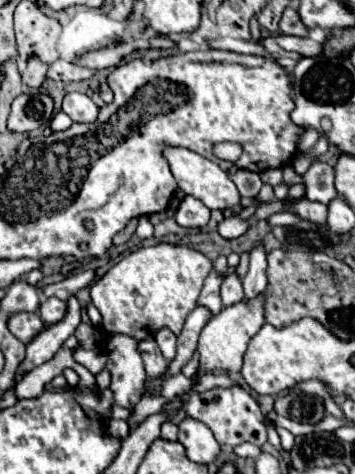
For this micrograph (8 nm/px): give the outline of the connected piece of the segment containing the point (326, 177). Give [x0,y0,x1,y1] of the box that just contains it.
[284,160,336,204]

